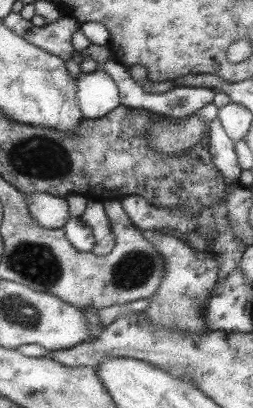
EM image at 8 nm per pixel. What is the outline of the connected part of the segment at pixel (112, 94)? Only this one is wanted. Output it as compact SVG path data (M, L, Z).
M102 70L79 73L75 81L75 98L83 119L99 119L119 105L118 88Z

